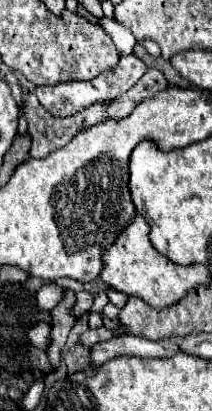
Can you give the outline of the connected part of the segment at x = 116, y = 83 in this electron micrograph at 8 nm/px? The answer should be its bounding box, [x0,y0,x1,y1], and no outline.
[35,54,147,118]

